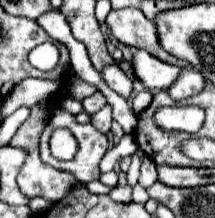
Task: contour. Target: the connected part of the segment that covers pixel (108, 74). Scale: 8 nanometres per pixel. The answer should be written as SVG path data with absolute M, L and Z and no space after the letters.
M111 62L109 66L105 66L105 68L101 70L101 76L103 76L105 84L107 84L111 90L115 90L119 96L123 96L123 98L129 98L129 96L131 96L131 90L133 90L131 80L125 76L125 72L123 72L115 62Z

